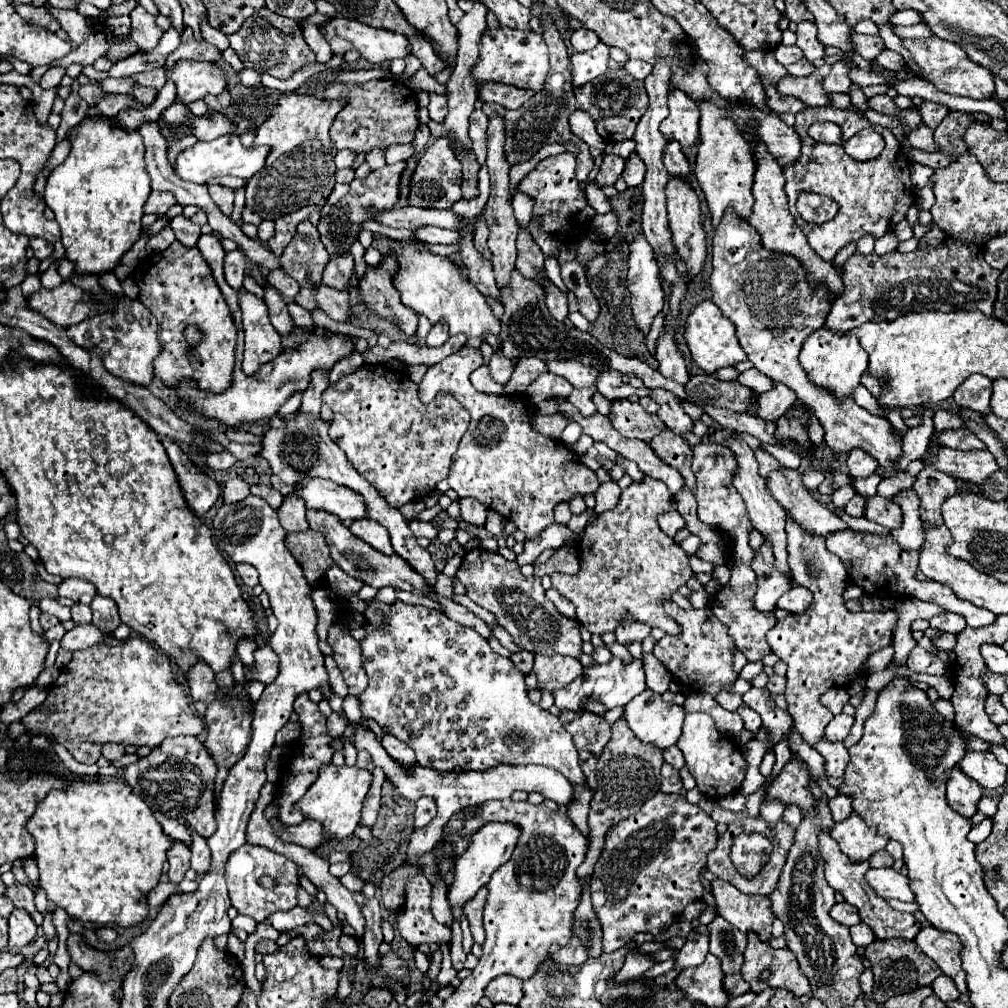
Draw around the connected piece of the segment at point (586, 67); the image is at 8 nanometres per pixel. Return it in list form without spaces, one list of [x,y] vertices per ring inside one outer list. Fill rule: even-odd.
[[[600,42],[594,50],[590,52],[574,52],[570,56],[570,64],[572,64],[572,86],[580,88],[584,84],[588,84],[590,80],[594,80],[596,76],[600,76],[602,72],[606,72],[608,68],[608,46],[604,42]]]

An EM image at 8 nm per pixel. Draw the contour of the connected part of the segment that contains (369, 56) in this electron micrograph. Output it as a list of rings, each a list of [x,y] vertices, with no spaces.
[[[334,18],[322,24],[322,32],[334,54],[344,54],[356,48],[372,64],[390,62],[392,58],[406,58],[410,54],[410,42],[404,34],[366,26],[358,20]]]

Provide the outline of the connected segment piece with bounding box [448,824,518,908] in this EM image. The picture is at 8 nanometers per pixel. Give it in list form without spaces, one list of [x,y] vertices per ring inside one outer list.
[[[486,824],[480,832],[476,832],[466,852],[458,856],[454,864],[454,880],[448,886],[450,906],[462,908],[466,902],[470,902],[476,896],[476,892],[488,884],[494,870],[498,870],[502,864],[506,864],[506,860],[510,860],[516,840],[518,840],[518,828],[514,824]]]

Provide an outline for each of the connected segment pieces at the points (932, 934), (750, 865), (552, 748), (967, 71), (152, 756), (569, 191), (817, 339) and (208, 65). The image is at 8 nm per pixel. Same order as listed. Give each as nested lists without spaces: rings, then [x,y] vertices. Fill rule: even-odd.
[[[926,926],[922,928],[914,942],[920,946],[920,950],[930,956],[938,968],[950,976],[960,994],[968,994],[968,988],[966,988],[966,978],[964,978],[964,972],[962,972],[962,960],[960,960],[960,940],[958,936],[950,934],[950,932],[938,932],[936,928],[932,926]]]
[[[740,834],[734,838],[732,846],[732,862],[736,870],[746,876],[754,878],[762,866],[770,860],[772,842],[762,834]]]
[[[370,598],[366,604],[366,636],[360,640],[360,646],[368,688],[358,696],[360,712],[362,718],[372,718],[380,728],[406,742],[416,752],[420,766],[436,772],[468,772],[490,770],[500,764],[540,764],[562,772],[570,784],[584,784],[572,736],[564,730],[558,716],[530,702],[524,674],[516,670],[510,658],[496,654],[472,628],[460,626],[442,612],[410,606],[400,600],[382,604]],[[454,744],[474,744],[474,748],[454,748]]]
[[[930,36],[930,38],[920,38],[920,40],[904,40],[904,46],[912,52],[916,64],[932,80],[932,84],[936,84],[938,90],[954,94],[954,96],[976,98],[976,100],[984,100],[986,92],[994,92],[992,72],[988,68],[972,62],[968,58],[968,54],[954,42],[946,42],[936,36]]]
[[[178,736],[166,740],[162,748],[152,750],[146,758],[140,758],[136,764],[124,768],[124,780],[154,812],[156,820],[162,824],[164,834],[176,842],[186,846],[192,844],[192,832],[198,832],[202,838],[210,838],[214,834],[214,778],[216,778],[216,762],[204,748],[204,744],[196,736]]]
[[[564,152],[542,160],[518,186],[522,194],[534,200],[534,216],[540,216],[540,230],[572,244],[588,234],[588,228],[580,226],[578,222],[578,214],[588,206],[588,200],[580,190],[578,180],[574,178],[574,170],[576,158],[570,152]]]
[[[822,326],[804,340],[800,350],[800,364],[810,376],[810,380],[814,380],[814,384],[832,390],[838,398],[844,398],[850,396],[852,390],[860,384],[860,376],[868,368],[868,356],[860,348],[860,342],[854,334],[832,332],[828,326]]]
[[[182,60],[168,72],[168,78],[174,80],[178,98],[184,104],[200,100],[206,94],[220,94],[228,86],[224,70],[214,62]]]

